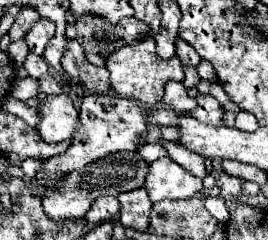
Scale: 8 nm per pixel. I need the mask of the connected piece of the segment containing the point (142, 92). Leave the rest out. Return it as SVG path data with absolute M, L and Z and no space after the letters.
M145 35L135 45L127 45L125 49L117 49L115 53L111 53L111 57L107 59L107 69L111 71L111 87L119 97L137 99L147 105L155 105L163 99L163 87L169 79L183 81L185 75L185 71L181 69L181 59L177 55L167 61L159 61L153 35Z

